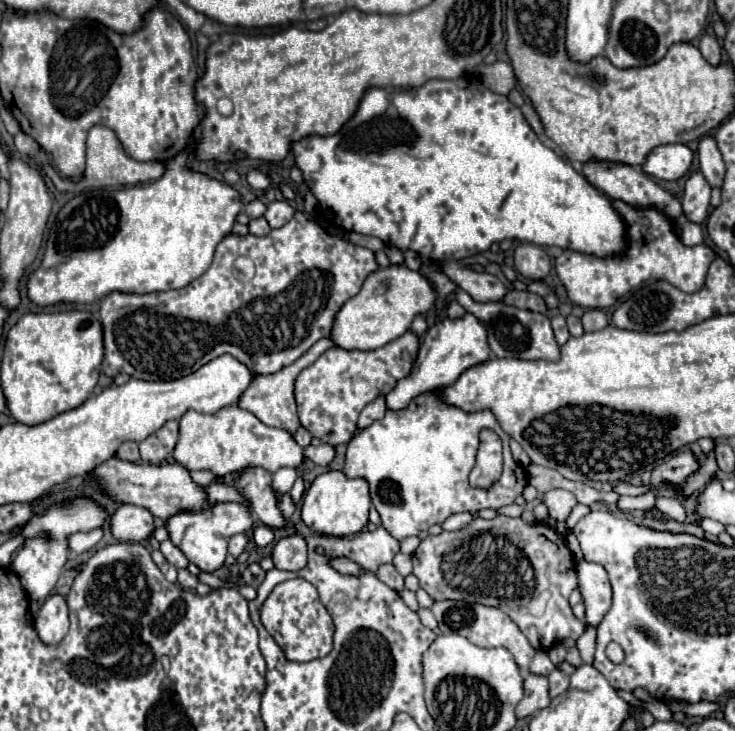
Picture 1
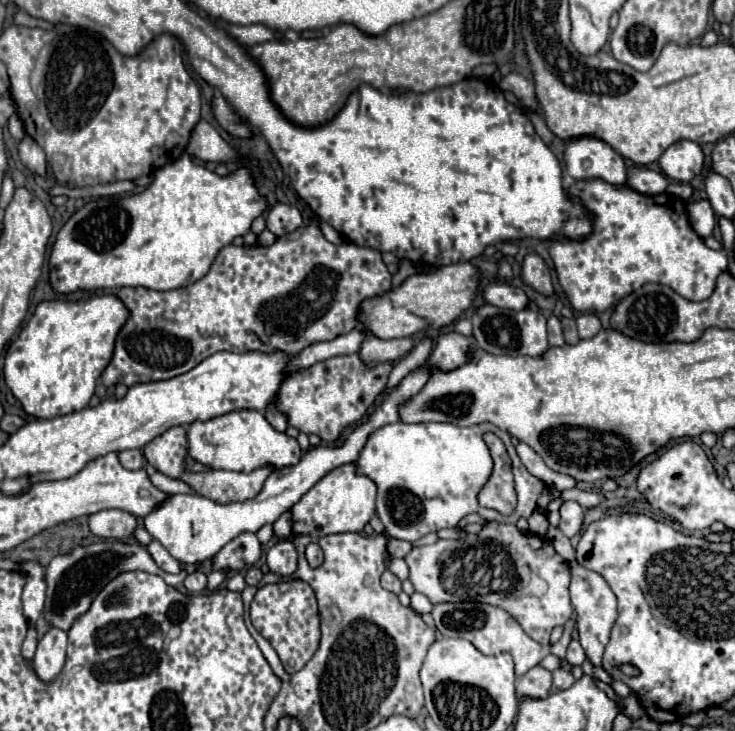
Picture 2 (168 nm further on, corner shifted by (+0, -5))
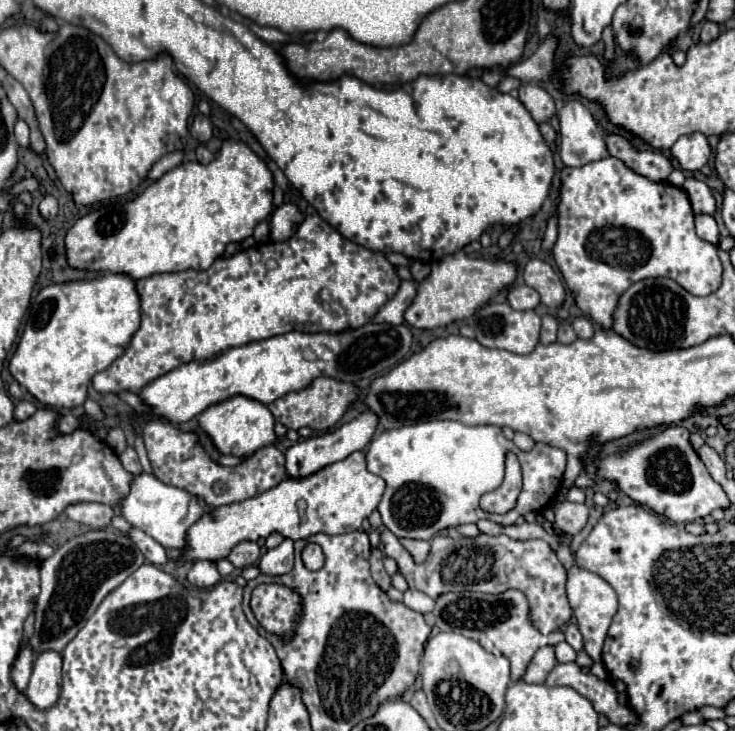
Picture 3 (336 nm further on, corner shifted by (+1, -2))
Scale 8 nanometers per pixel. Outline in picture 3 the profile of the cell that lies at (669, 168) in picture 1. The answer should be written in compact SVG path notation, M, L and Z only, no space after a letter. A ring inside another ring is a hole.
M691 133L675 141L675 145L671 147L671 155L677 159L683 171L699 171L703 165L707 165L711 149L703 133Z

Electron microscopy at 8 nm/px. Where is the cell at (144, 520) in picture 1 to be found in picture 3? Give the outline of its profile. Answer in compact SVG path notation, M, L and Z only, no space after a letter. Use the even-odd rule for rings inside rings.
M77 503L67 507L65 513L69 515L69 519L91 529L105 529L111 525L111 519L115 517L115 511L109 505L101 503Z

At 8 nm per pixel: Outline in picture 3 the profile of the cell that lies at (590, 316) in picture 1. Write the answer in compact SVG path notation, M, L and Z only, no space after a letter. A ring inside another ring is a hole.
M575 317L571 325L573 325L575 333L577 333L581 339L591 339L591 335L593 335L593 325L591 325L591 321L589 321L587 317Z

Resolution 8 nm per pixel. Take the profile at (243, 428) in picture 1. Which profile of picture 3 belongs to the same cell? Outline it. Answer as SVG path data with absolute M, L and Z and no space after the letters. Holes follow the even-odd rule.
M235 395L217 405L211 405L197 417L197 421L199 421L199 427L211 437L213 445L217 447L217 451L221 455L251 457L257 449L273 445L277 441L277 435L273 431L275 419L273 419L271 411L263 403L243 397L243 395Z

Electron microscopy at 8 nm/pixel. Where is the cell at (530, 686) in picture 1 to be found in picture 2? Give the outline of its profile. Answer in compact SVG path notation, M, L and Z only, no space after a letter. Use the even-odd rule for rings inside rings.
M540 664L530 668L518 682L516 682L516 696L532 696L532 698L546 698L552 686L552 672L542 668Z

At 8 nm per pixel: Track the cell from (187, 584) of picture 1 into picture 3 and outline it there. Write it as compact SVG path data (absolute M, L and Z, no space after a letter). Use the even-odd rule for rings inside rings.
M197 561L187 573L187 581L199 589L207 589L217 585L221 575L217 573L217 565L213 561Z

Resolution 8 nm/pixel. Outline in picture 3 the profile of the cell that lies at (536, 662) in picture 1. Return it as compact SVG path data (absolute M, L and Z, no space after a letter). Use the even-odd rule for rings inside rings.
M563 641L563 643L559 643L559 645L555 647L555 657L557 657L559 663L571 663L571 661L575 661L577 653Z

